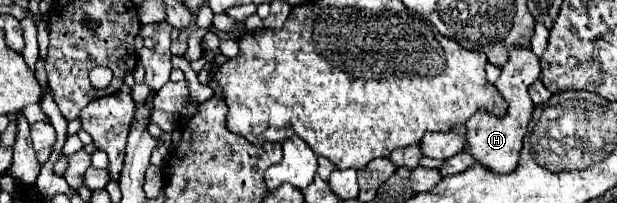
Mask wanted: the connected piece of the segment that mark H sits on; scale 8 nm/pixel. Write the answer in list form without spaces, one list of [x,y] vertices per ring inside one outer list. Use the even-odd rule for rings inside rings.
[[[530,48],[512,50],[508,64],[502,68],[500,78],[494,84],[502,92],[502,98],[508,102],[506,116],[497,118],[480,110],[466,122],[466,148],[464,150],[468,154],[472,154],[472,158],[478,164],[482,164],[484,168],[498,172],[498,174],[508,174],[508,172],[516,170],[518,156],[522,150],[522,138],[526,134],[526,128],[528,128],[528,122],[530,122],[532,110],[534,110],[534,104],[528,96],[528,86],[538,78],[540,78],[540,62],[532,54],[532,50]]]

